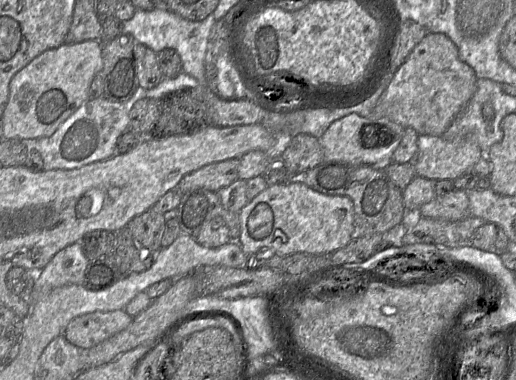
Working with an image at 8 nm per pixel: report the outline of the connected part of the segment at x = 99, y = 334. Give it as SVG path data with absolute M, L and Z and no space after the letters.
M124 309L86 313L68 323L64 337L80 349L90 349L127 328L132 320Z

